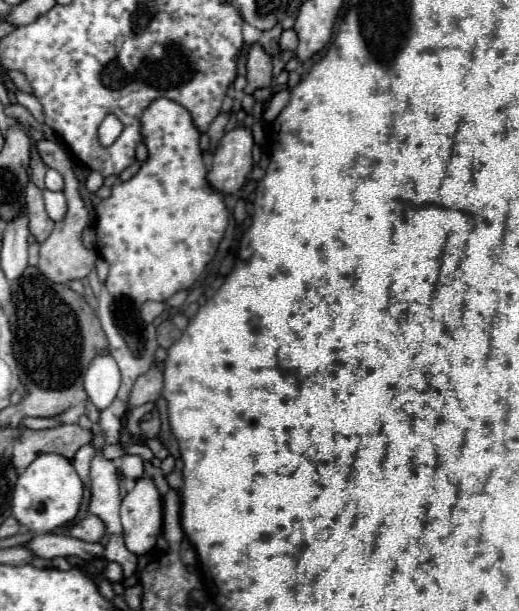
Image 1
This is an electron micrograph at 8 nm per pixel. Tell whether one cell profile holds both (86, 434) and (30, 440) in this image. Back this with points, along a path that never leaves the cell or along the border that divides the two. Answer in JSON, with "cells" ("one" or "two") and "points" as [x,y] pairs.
{"cells":"one","points":[[58,432]]}

